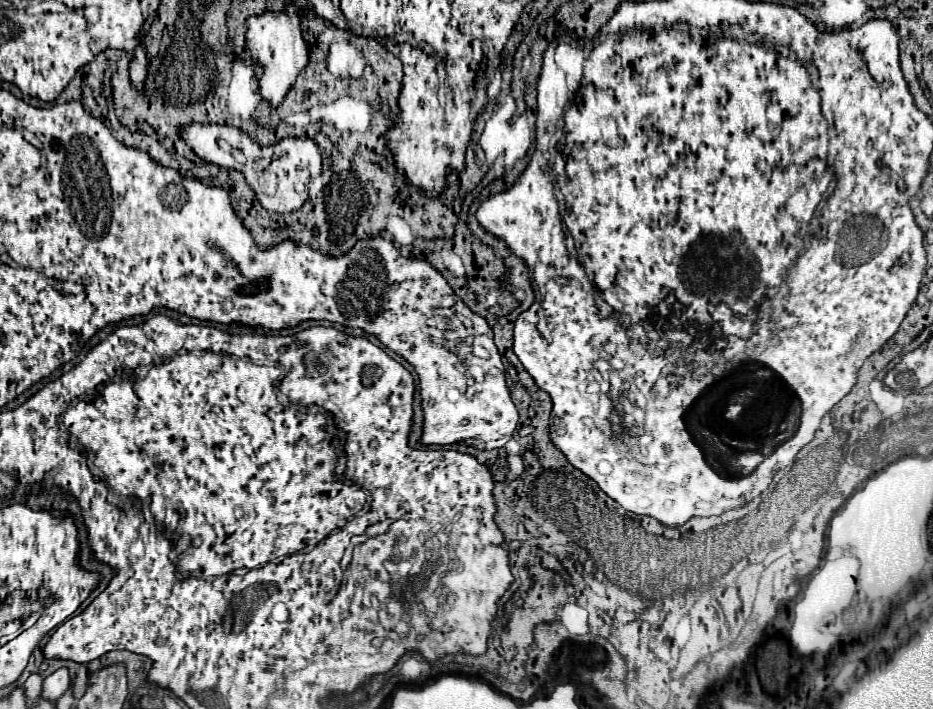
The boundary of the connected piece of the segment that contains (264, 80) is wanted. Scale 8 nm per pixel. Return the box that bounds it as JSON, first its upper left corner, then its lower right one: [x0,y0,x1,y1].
[246,6,310,110]

